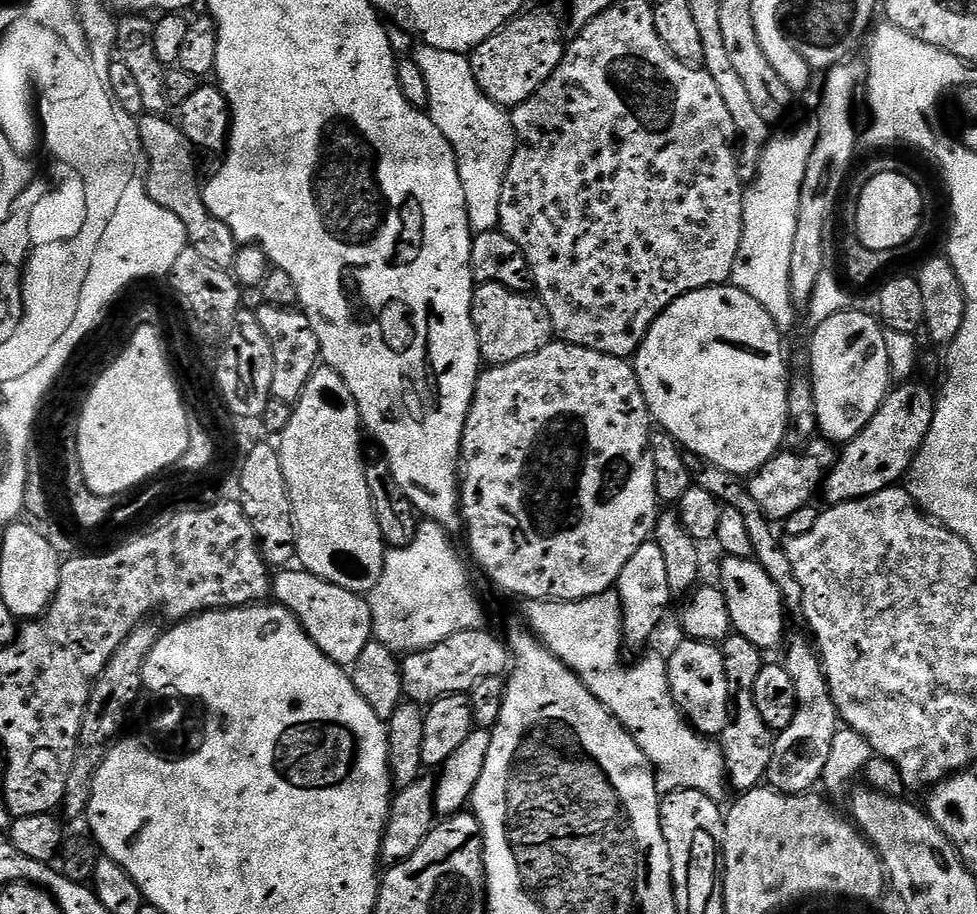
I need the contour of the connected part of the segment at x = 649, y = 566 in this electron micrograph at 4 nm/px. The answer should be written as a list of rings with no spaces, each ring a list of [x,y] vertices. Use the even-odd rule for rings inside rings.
[[[655,539],[647,540],[630,557],[630,562],[622,566],[622,574],[614,585],[614,591],[620,597],[620,609],[624,619],[624,642],[630,649],[640,648],[656,632],[656,627],[664,620],[668,612],[668,603],[674,600],[670,582],[666,582],[666,562],[662,550]]]

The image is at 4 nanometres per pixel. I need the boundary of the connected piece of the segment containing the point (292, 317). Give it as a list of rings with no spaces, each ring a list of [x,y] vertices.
[[[264,304],[255,314],[258,326],[262,326],[274,354],[272,398],[295,406],[298,398],[302,398],[302,390],[306,390],[306,382],[310,382],[310,378],[322,364],[318,334],[314,334],[310,318],[299,307],[279,308],[273,304]]]

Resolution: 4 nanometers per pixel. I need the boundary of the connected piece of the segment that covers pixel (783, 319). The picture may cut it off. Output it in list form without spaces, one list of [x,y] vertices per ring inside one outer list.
[[[811,127],[800,128],[789,136],[773,135],[762,154],[760,169],[744,197],[744,229],[738,246],[738,258],[730,281],[770,314],[776,327],[787,330],[798,316],[790,298],[790,256],[794,254],[794,234],[798,226],[798,198],[806,166],[816,145],[817,135]]]

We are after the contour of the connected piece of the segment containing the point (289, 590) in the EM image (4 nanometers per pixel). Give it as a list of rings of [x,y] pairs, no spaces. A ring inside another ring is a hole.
[[[304,569],[277,571],[273,575],[271,595],[277,603],[290,609],[299,618],[300,625],[315,645],[340,667],[351,667],[373,639],[373,616],[367,599],[357,592],[334,586]]]

